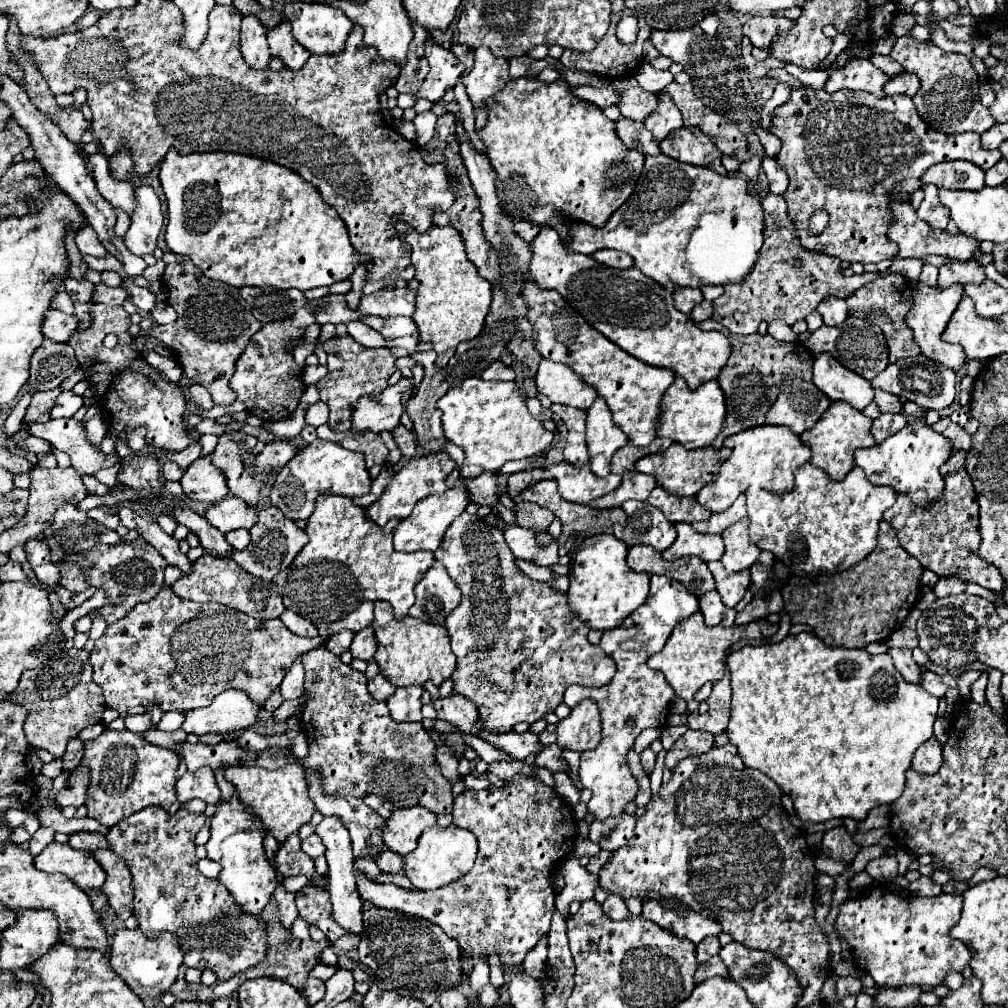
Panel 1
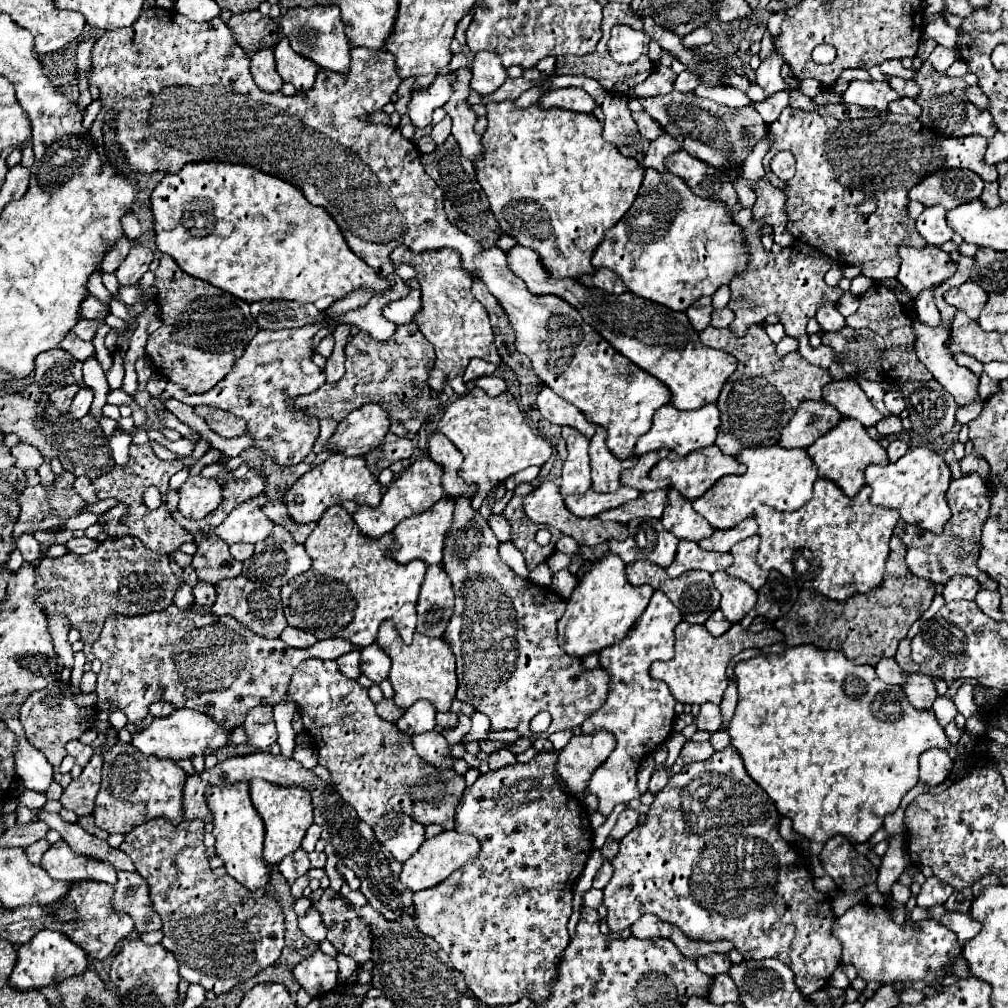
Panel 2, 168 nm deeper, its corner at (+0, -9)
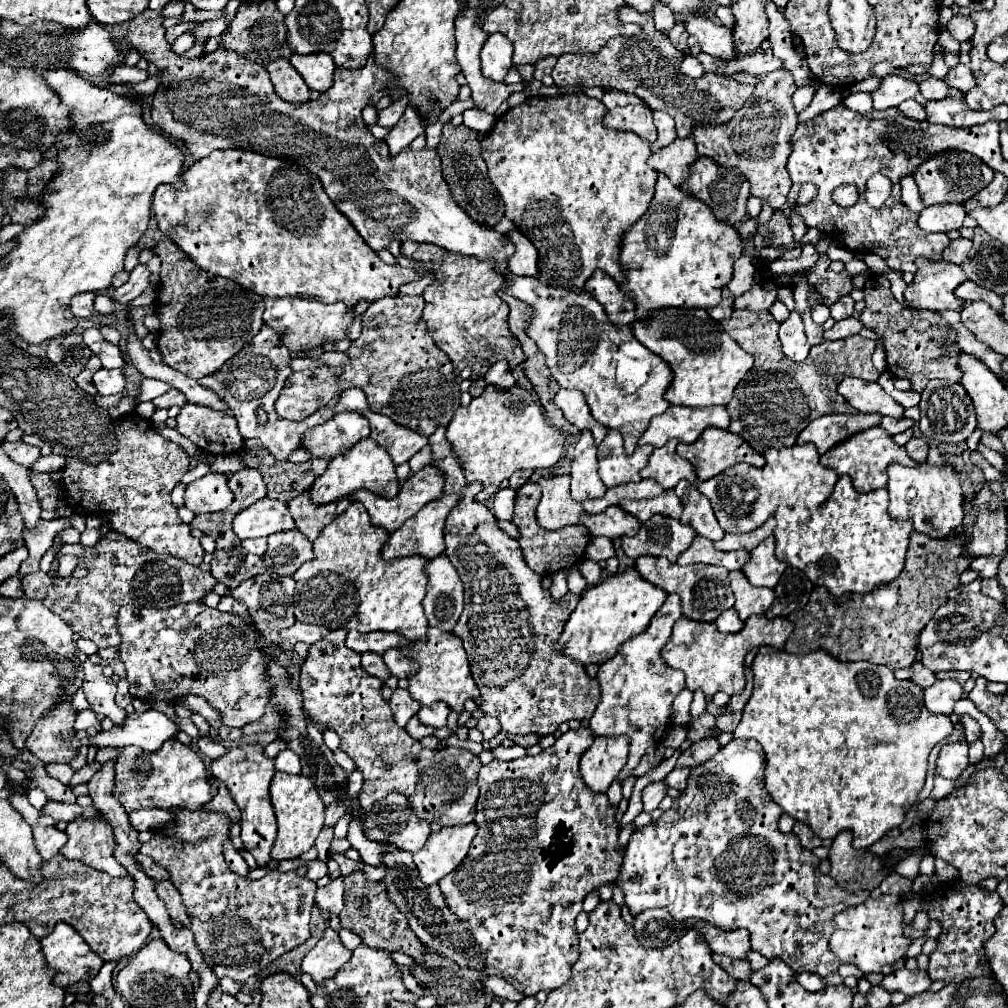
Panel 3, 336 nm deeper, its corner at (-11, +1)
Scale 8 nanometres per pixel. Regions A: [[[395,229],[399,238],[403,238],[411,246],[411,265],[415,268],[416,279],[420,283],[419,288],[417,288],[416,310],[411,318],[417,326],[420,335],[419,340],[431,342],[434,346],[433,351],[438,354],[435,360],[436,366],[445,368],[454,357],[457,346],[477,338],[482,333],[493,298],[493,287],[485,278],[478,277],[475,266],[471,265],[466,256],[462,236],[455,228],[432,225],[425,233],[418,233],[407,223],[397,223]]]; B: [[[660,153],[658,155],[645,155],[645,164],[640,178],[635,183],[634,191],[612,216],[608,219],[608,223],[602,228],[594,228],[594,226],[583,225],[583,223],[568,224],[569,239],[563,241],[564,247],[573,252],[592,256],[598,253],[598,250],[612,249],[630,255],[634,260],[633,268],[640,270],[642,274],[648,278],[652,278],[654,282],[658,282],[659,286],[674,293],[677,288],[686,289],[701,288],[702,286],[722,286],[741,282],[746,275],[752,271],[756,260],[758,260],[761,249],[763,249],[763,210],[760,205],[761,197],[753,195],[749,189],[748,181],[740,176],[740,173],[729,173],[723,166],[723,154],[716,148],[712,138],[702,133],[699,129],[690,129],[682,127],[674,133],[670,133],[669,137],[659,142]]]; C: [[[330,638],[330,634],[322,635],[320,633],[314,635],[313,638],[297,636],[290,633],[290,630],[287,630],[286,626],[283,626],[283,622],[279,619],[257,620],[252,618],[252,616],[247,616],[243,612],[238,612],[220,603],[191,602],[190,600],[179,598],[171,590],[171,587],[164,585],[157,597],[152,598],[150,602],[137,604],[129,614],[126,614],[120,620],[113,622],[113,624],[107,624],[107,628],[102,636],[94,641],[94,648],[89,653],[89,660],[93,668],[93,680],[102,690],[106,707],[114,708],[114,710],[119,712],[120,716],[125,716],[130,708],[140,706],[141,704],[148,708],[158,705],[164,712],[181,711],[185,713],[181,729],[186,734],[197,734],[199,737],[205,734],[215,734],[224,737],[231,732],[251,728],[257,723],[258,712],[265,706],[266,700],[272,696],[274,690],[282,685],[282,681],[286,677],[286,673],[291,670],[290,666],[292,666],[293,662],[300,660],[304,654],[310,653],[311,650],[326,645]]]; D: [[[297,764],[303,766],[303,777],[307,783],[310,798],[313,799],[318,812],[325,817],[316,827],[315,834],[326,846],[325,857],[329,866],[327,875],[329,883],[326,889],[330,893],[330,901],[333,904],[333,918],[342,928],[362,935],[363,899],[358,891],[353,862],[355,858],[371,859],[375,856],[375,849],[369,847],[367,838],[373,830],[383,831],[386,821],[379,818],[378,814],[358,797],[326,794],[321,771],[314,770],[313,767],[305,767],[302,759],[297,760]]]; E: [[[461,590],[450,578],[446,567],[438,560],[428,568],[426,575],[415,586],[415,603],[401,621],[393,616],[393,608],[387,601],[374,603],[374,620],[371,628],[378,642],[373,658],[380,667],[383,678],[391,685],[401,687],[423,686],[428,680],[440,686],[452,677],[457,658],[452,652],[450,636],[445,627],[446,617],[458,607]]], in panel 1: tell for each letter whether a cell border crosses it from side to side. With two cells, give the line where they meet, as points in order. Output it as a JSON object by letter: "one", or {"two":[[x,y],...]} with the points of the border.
{"A":"one","B":{"two":[[660,153],[687,164],[713,169],[723,176],[728,173]]},"C":{"two":[[261,707],[240,689],[230,688],[222,691],[209,705],[189,709],[185,713]]},"D":{"two":[[325,817],[336,816],[345,827],[355,857]]},"E":{"two":[[407,615],[429,623],[444,625]]}}

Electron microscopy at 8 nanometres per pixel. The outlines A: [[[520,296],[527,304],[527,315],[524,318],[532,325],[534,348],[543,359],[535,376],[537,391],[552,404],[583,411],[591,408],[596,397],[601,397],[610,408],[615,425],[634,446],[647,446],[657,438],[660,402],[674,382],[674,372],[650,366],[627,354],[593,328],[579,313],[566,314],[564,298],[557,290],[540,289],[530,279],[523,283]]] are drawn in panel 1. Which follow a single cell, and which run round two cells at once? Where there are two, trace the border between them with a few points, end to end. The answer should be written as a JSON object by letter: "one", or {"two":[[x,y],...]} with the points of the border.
{"A":{"two":[[543,359],[547,358],[568,365],[598,396]]}}

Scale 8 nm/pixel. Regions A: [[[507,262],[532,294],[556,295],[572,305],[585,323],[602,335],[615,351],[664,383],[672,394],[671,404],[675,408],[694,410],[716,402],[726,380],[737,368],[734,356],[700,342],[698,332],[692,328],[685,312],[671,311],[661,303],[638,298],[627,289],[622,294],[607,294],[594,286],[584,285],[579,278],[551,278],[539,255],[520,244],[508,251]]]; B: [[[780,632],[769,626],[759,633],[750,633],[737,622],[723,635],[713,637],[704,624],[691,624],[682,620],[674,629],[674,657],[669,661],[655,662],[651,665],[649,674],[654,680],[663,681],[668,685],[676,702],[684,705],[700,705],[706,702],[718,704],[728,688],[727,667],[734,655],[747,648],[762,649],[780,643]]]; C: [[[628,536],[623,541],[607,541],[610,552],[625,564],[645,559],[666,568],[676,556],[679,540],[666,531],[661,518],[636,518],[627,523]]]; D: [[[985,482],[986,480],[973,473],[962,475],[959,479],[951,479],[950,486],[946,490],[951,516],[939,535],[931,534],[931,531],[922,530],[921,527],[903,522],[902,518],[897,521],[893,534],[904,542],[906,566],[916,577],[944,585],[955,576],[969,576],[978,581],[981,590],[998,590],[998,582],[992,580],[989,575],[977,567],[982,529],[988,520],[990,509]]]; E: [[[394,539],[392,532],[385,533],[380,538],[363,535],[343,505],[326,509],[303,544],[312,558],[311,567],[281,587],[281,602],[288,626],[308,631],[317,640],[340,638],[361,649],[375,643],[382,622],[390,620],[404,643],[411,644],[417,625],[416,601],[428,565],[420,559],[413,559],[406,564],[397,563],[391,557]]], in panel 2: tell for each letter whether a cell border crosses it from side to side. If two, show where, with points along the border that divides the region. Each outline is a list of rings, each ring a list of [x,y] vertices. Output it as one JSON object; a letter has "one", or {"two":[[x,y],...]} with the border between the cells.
{"A":"one","B":"one","C":"one","D":"one","E":"one"}

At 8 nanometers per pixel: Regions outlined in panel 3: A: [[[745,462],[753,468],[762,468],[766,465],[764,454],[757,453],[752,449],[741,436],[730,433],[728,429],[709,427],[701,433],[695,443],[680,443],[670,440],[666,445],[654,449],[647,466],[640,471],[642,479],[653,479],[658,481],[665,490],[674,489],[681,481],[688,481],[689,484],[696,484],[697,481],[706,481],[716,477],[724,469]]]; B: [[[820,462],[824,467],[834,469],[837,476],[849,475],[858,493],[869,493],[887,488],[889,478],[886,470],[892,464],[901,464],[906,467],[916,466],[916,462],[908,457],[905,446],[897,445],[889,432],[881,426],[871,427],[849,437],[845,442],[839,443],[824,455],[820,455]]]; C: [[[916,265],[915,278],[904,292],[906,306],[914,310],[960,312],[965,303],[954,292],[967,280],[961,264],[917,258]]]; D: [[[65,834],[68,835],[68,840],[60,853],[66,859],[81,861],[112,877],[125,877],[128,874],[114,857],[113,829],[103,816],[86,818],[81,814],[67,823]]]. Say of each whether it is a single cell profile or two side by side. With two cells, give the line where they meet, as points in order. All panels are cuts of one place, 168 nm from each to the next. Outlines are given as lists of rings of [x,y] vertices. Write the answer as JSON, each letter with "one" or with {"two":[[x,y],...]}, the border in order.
{"A":{"two":[[679,442],[675,450],[694,468],[697,480]]},"B":"one","C":"one","D":"one"}

